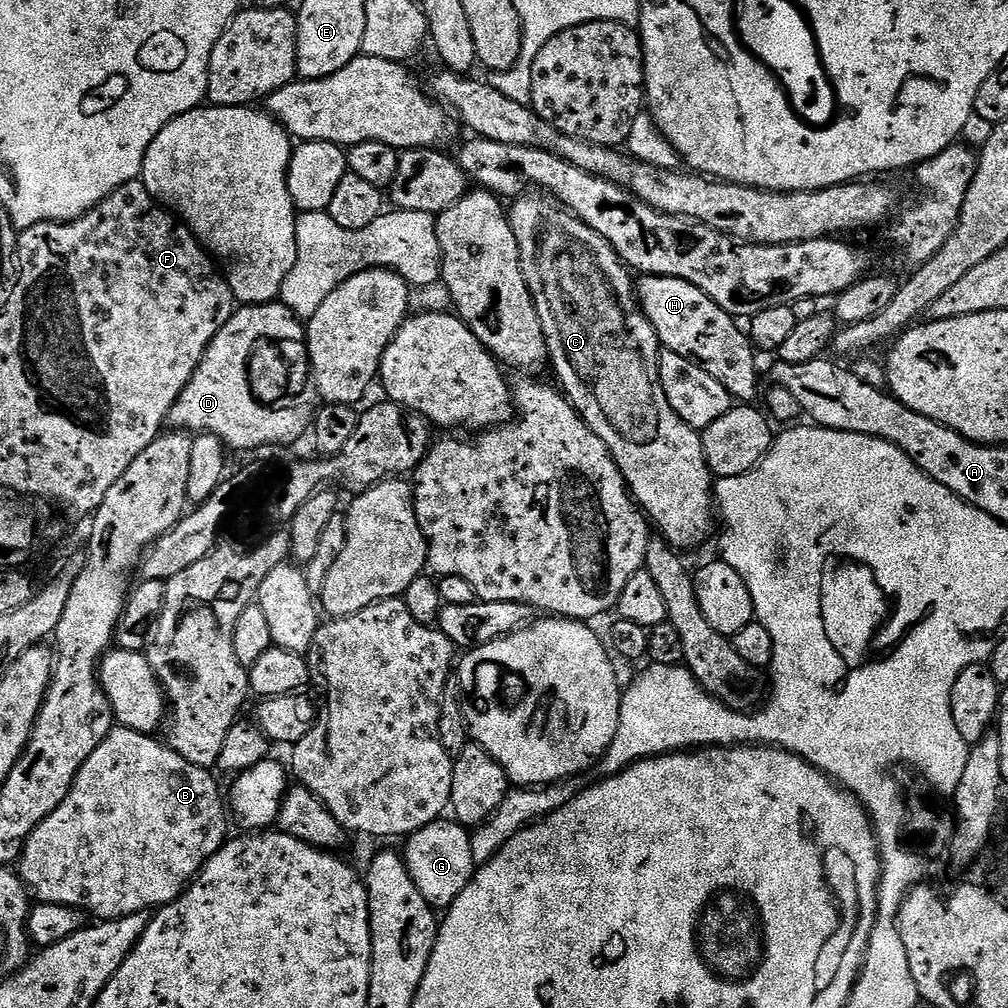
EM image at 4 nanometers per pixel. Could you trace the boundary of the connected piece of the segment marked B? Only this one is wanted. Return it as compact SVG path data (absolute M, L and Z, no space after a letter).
M113 726L110 730L110 734L106 734L106 738L102 738L102 742L98 746L98 750L94 750L94 754L90 754L90 758L86 758L86 762L82 766L82 770L78 770L78 774L74 778L74 786L70 790L70 794L66 794L66 798L62 802L62 806L58 806L58 810L54 810L54 814L50 814L44 819L40 825L38 825L33 832L30 833L28 839L24 841L24 853L20 855L18 861L18 875L21 880L24 881L29 893L37 901L45 904L61 904L62 906L70 906L71 908L79 908L81 912L87 914L89 917L95 918L97 921L103 922L105 920L121 920L124 916L130 914L138 914L139 912L148 912L149 910L159 910L164 907L165 904L169 904L171 900L177 900L179 896L184 892L184 889L195 880L197 874L204 869L204 863L208 861L213 854L221 846L223 846L229 839L230 833L228 833L228 820L230 824L230 816L226 811L226 796L220 793L220 784L212 777L213 773L209 769L202 766L194 766L194 762L186 762L186 758L182 758L173 748L169 748L167 743L156 741L155 735L147 732L135 732L129 728L122 728L119 726Z

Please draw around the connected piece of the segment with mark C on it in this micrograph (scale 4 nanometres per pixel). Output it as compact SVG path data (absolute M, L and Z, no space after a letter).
M525 194L516 197L510 204L510 219L514 238L518 238L518 254L522 262L522 274L526 278L526 286L530 286L530 294L534 298L534 306L538 310L538 318L542 318L542 330L546 334L546 346L548 347L548 359L550 368L556 371L559 387L562 389L568 401L573 404L584 421L606 442L618 470L624 475L625 482L628 483L628 491L633 500L640 505L646 513L649 521L653 525L660 527L659 535L667 540L673 548L685 550L684 548L696 548L699 544L704 544L708 540L708 535L712 532L712 516L714 520L714 477L708 468L708 463L704 457L704 442L701 433L697 429L691 428L666 402L666 390L662 390L660 381L660 354L662 345L654 326L646 318L646 314L641 310L634 295L634 276L626 267L620 255L602 238L602 234L595 232L590 226L586 226L569 208L554 196L547 194Z

